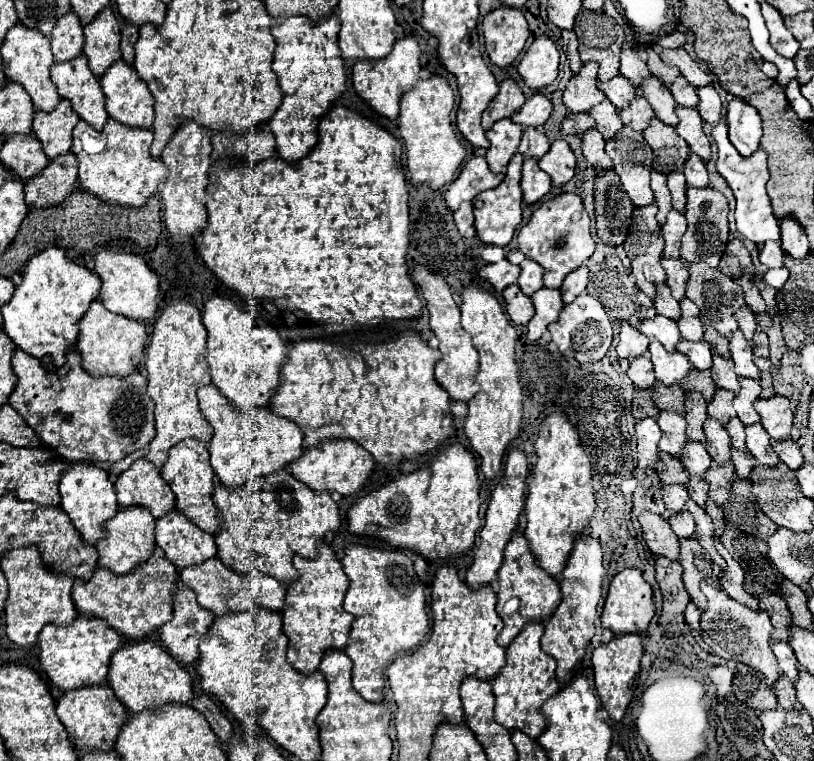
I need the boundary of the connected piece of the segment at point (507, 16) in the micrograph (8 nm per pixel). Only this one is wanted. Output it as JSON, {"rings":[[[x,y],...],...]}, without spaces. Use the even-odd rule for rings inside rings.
{"rings":[[[506,4],[484,16],[482,30],[488,58],[496,66],[508,66],[524,50],[524,44],[530,36],[522,10]]]}

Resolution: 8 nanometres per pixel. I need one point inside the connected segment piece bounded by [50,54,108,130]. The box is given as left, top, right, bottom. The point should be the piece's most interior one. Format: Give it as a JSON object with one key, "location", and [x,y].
{"location":[74,79]}

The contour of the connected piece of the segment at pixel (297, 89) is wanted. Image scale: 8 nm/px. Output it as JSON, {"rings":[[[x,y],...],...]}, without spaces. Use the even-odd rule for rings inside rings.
{"rings":[[[336,14],[322,16],[318,20],[308,16],[288,16],[280,20],[274,18],[272,34],[276,38],[276,50],[272,68],[278,72],[284,98],[270,118],[268,128],[276,136],[276,150],[280,158],[288,162],[296,162],[308,154],[308,150],[316,144],[320,116],[328,112],[332,102],[344,92],[346,72],[344,58],[340,56],[338,48],[338,32],[340,18]]]}

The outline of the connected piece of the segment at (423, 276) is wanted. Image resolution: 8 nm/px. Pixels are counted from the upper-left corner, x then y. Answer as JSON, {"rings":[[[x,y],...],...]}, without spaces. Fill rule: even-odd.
{"rings":[[[416,264],[412,268],[412,280],[420,288],[420,292],[426,300],[428,314],[430,314],[430,328],[434,330],[436,338],[440,340],[438,348],[442,352],[442,360],[436,364],[436,380],[446,392],[450,392],[450,398],[468,402],[478,392],[478,384],[474,382],[474,376],[478,372],[478,352],[472,346],[472,340],[470,340],[468,332],[460,324],[460,310],[458,310],[458,304],[452,298],[450,286],[440,274],[432,272],[424,264]]]}

